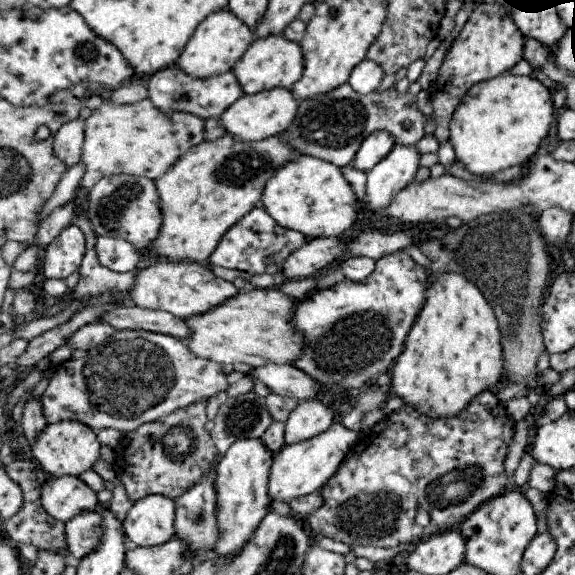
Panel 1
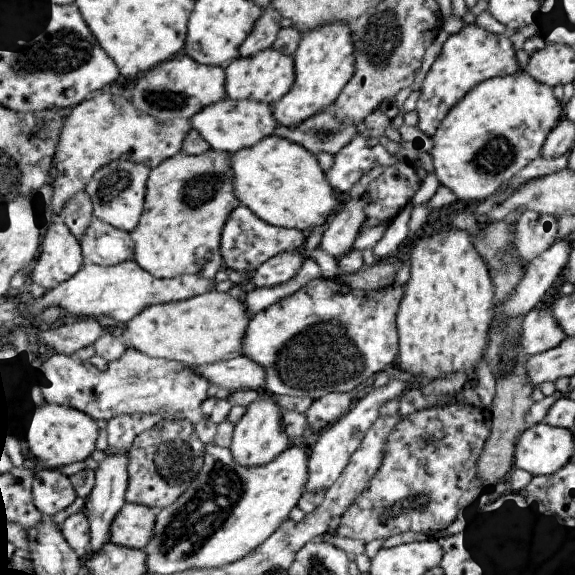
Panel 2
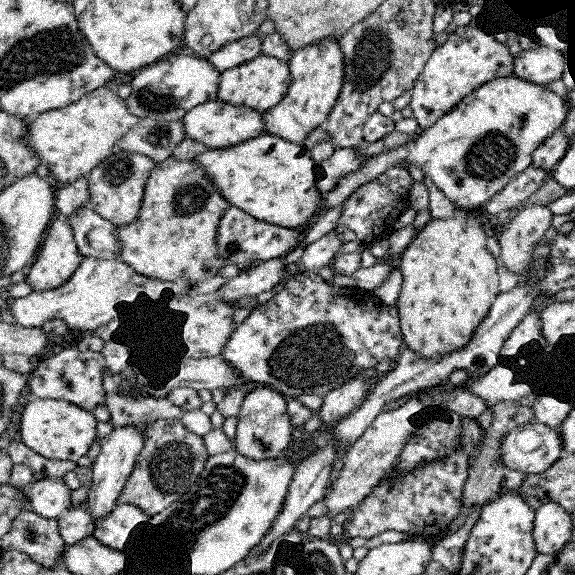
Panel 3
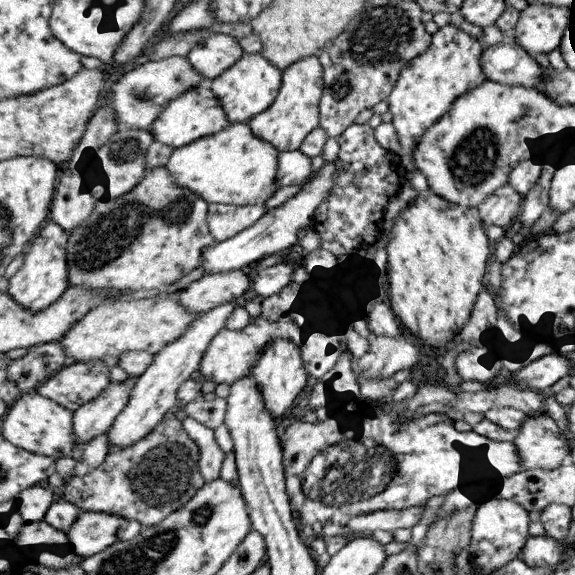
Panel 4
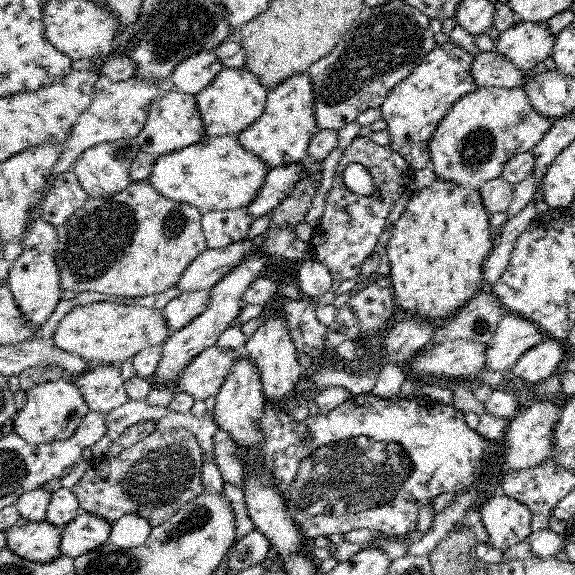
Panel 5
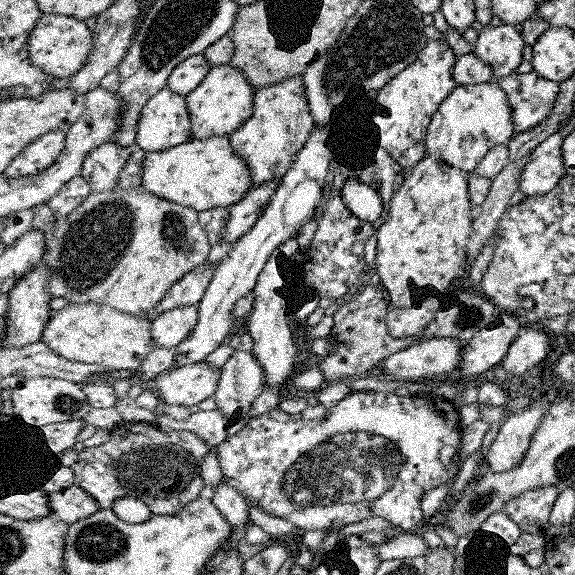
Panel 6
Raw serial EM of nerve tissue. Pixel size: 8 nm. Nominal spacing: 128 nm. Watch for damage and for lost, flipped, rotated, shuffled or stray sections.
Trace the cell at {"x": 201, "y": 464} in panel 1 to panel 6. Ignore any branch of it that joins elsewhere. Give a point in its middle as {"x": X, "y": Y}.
{"x": 152, "y": 465}

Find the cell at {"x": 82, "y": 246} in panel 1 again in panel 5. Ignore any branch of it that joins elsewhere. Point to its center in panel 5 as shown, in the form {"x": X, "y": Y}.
{"x": 37, "y": 280}

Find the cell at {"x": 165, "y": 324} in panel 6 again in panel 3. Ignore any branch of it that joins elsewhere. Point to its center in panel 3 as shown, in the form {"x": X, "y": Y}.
{"x": 266, "y": 276}

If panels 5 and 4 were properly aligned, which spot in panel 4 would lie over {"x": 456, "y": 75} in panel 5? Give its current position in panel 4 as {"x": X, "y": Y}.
{"x": 451, "y": 73}

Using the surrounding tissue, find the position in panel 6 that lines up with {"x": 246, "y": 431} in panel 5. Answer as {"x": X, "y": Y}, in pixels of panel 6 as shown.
{"x": 249, "y": 432}

